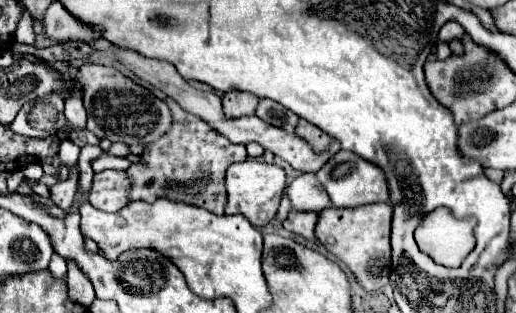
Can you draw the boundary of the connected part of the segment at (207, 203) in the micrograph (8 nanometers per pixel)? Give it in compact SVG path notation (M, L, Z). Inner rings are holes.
M167 97L165 103L171 109L173 125L169 127L169 133L165 133L165 137L159 137L155 143L151 143L147 151L141 155L145 163L133 163L127 169L129 177L133 179L131 201L141 199L153 203L157 197L167 197L197 207L205 207L215 215L223 215L227 203L227 193L223 189L225 171L231 163L239 163L247 159L245 145L231 143L227 137L211 129L199 117L185 113L171 97ZM149 179L153 179L153 185L147 187ZM177 181L179 181L179 191L177 191ZM167 185L171 185L171 189L167 189Z

